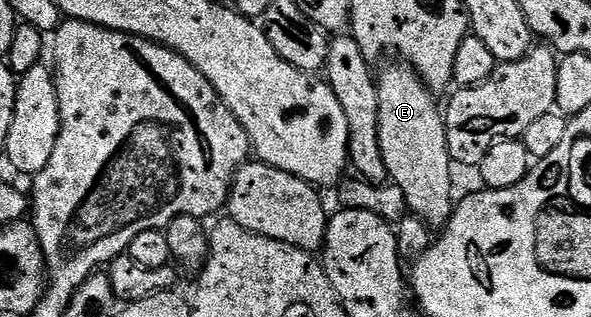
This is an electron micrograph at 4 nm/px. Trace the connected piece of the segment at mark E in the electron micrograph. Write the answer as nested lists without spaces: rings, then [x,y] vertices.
[[[408,65],[389,67],[380,72],[377,79],[379,93],[379,149],[383,149],[383,165],[387,165],[389,179],[405,194],[405,206],[430,228],[441,229],[453,215],[453,170],[455,164],[449,157],[445,117],[442,108],[437,108],[434,92],[425,86],[420,75]]]

